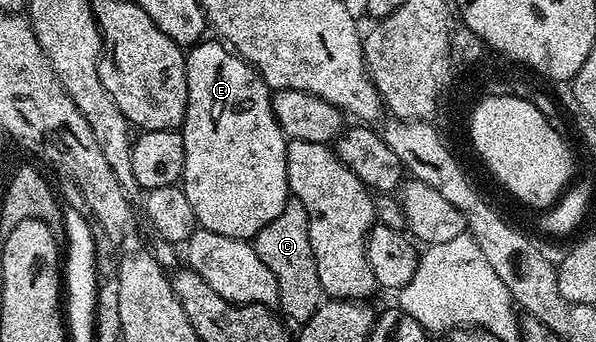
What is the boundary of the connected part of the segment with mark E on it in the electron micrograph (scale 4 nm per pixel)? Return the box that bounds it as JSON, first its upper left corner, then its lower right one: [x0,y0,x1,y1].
[182,41,289,240]

